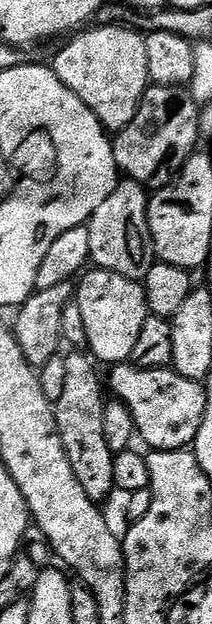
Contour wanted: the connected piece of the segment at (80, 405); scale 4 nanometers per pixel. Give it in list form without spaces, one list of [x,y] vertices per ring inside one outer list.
[[[81,349],[70,350],[65,355],[65,364],[67,374],[63,377],[63,397],[59,397],[53,409],[59,437],[65,446],[67,461],[71,461],[71,469],[75,469],[75,477],[79,485],[83,485],[83,493],[87,493],[93,503],[101,505],[115,491],[115,453],[107,445],[107,436],[103,433],[103,409],[107,402],[103,375],[97,372],[98,364]]]

